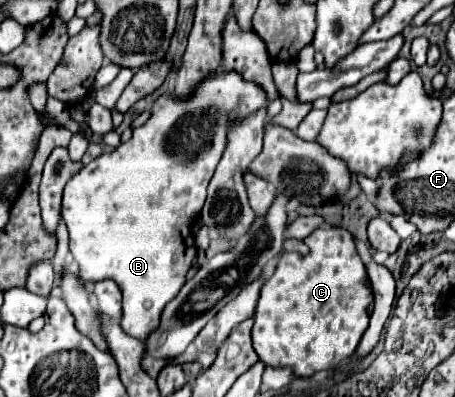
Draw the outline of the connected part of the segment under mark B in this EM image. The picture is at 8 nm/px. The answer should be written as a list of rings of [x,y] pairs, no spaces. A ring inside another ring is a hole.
[[[220,71],[210,75],[198,91],[186,103],[178,103],[174,95],[158,97],[152,107],[152,117],[142,125],[134,129],[134,135],[130,141],[122,143],[112,153],[104,153],[98,159],[84,165],[64,187],[64,199],[62,199],[62,217],[66,219],[68,233],[70,233],[70,253],[74,261],[80,265],[78,277],[84,283],[96,283],[102,279],[112,279],[120,291],[122,291],[122,319],[120,327],[144,341],[154,327],[160,323],[162,309],[178,291],[182,289],[182,283],[186,283],[186,273],[192,265],[192,259],[196,257],[196,243],[194,235],[190,235],[190,219],[194,215],[200,215],[202,203],[206,199],[206,187],[210,183],[210,175],[214,175],[214,169],[218,165],[218,159],[222,157],[222,147],[226,143],[226,119],[232,119],[228,111],[240,109],[240,117],[248,115],[248,111],[258,111],[260,107],[268,107],[268,115],[274,117],[282,109],[280,99],[268,101],[266,93],[262,93],[254,83],[246,83],[240,79],[240,75],[234,75],[232,71]],[[195,118],[196,124],[205,122],[212,125],[212,135],[208,133],[206,143],[197,151],[195,159],[190,158],[188,152],[170,152],[166,144],[168,137],[178,131],[178,127],[185,121]]]

